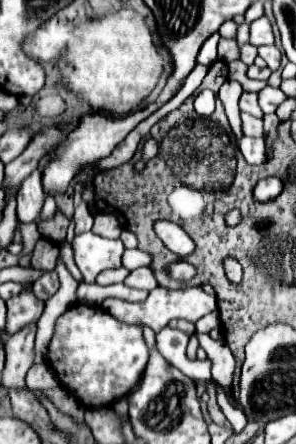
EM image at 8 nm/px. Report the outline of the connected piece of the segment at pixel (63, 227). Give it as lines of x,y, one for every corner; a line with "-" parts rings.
57,210
53,218
49,218
49,220
39,220
39,222
37,222
39,234
41,234
43,238
49,238
49,240
57,242
57,244
65,240
67,228
69,228
69,222
67,222
67,218
61,214
61,210

